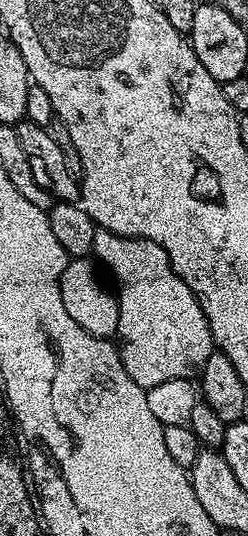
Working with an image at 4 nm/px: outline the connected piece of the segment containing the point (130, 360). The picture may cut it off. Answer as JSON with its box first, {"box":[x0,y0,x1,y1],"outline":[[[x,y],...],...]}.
{"box":[93,229,214,389],"outline":[[[97,229],[93,255],[108,264],[118,279],[119,302],[117,339],[125,371],[136,384],[150,389],[166,380],[190,378],[214,352],[211,328],[195,294],[178,276],[168,254],[147,238],[130,238],[110,230]]]}

